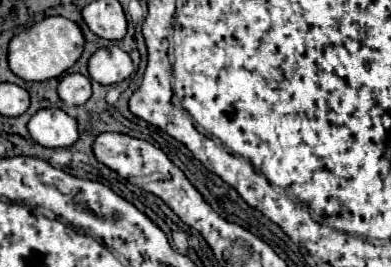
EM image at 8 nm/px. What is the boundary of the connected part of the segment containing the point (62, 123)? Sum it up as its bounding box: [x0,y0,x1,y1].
[29,109,79,147]

